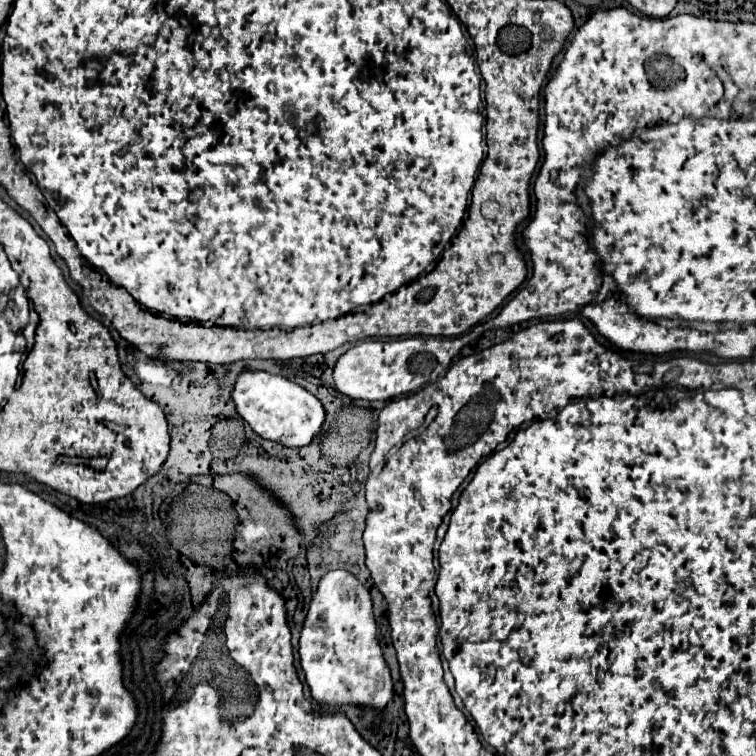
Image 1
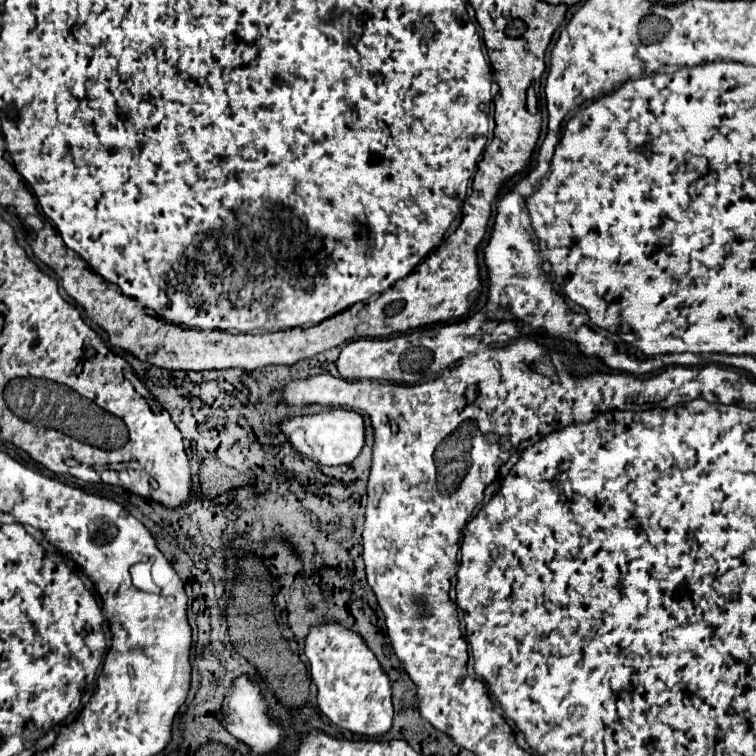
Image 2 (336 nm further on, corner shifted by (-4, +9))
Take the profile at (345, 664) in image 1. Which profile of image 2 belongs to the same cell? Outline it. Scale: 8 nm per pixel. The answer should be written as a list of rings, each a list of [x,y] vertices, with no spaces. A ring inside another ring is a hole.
[[[336,623],[318,625],[310,629],[304,651],[310,661],[312,681],[318,687],[318,707],[332,723],[366,737],[384,735],[392,727],[390,679],[358,633]]]

